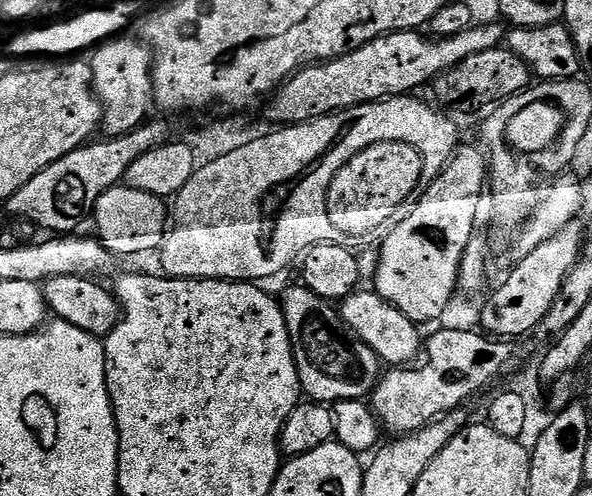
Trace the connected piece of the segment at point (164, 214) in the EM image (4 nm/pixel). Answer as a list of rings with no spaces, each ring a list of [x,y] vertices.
[[[119,183],[100,195],[92,210],[93,221],[98,228],[97,240],[107,251],[119,258],[130,257],[133,253],[146,253],[161,246],[168,228],[168,205],[163,198],[148,195],[148,191],[136,191],[130,185]]]

